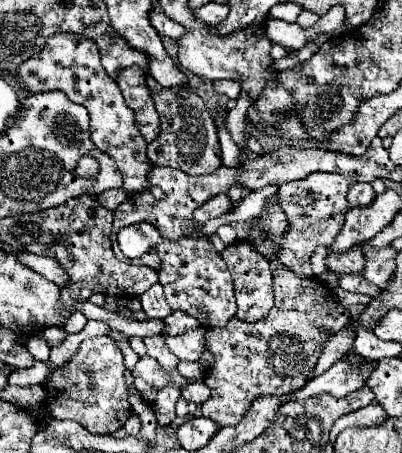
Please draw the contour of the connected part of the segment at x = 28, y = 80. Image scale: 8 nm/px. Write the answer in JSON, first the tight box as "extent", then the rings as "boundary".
{"extent":[17,32,153,192],"boundary":[[[67,32],[49,36],[43,50],[35,52],[25,64],[21,64],[17,70],[17,80],[21,80],[21,88],[31,94],[61,90],[71,102],[83,104],[91,118],[91,140],[117,162],[117,168],[123,174],[125,192],[141,192],[147,186],[147,172],[153,168],[145,156],[147,142],[137,132],[137,124],[133,124],[133,112],[127,108],[115,80],[103,70],[99,62],[99,50],[93,40]]]}

